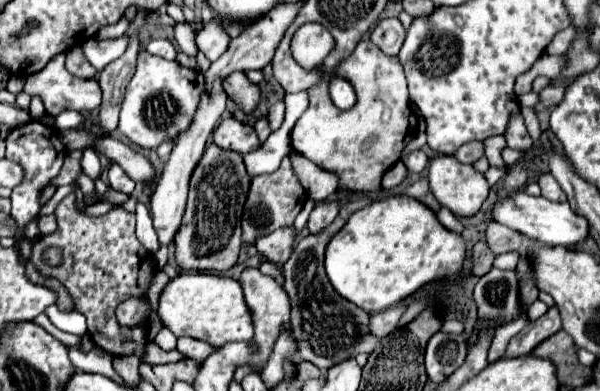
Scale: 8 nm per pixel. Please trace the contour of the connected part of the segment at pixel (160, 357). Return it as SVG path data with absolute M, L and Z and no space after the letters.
M149 342L147 346L145 346L145 352L143 352L143 362L147 362L147 364L165 364L165 362L177 362L177 360L181 360L181 358L185 358L183 354L179 354L177 350L171 350L171 352L165 352L165 350L161 350L155 342Z

